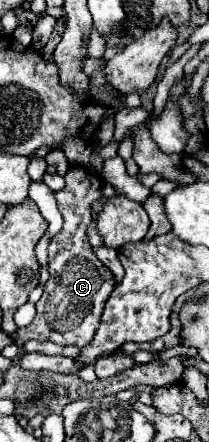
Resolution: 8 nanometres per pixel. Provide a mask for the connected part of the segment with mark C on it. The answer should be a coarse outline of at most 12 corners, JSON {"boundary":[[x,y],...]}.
{"boundary":[[92,167],[54,193],[64,217],[50,241],[36,317],[24,341],[84,347],[116,281],[88,243]]}

